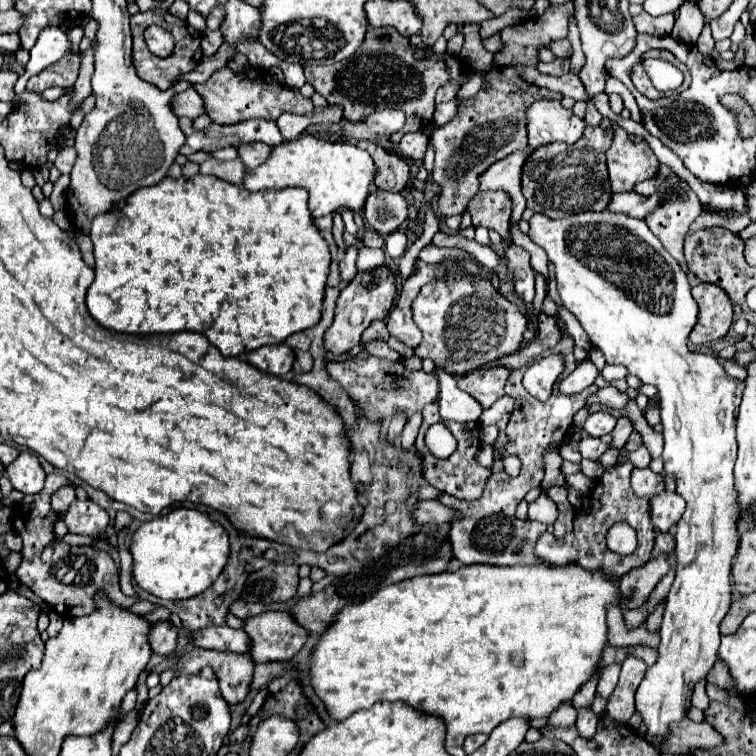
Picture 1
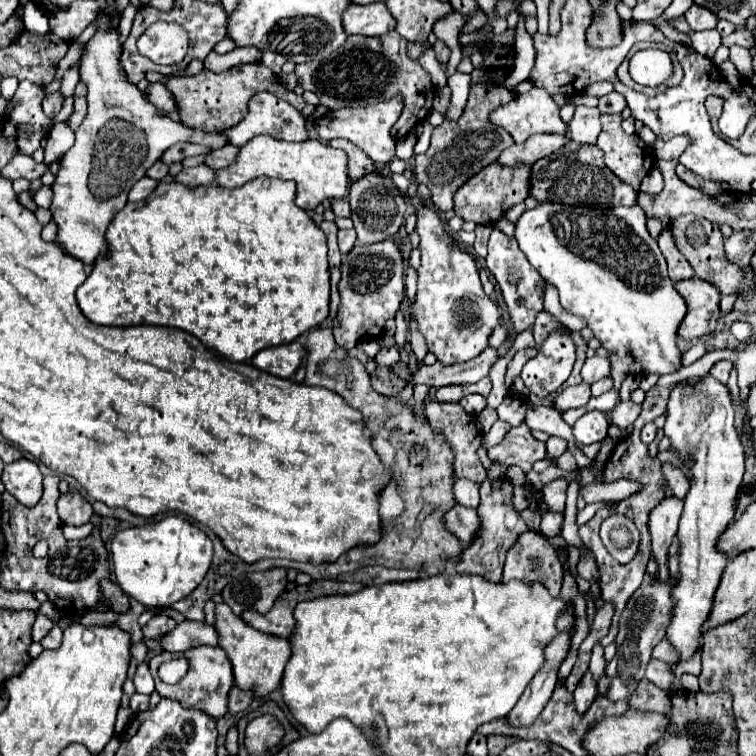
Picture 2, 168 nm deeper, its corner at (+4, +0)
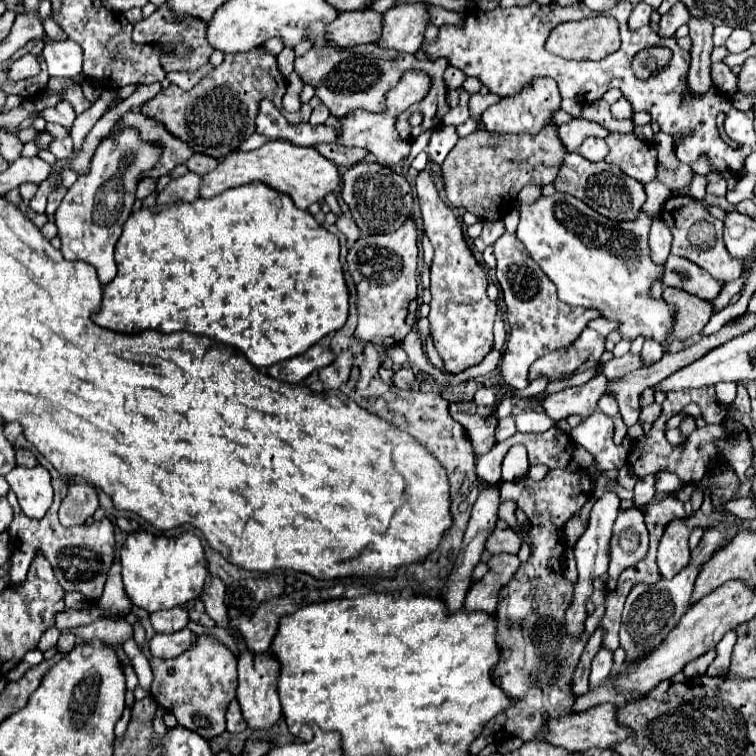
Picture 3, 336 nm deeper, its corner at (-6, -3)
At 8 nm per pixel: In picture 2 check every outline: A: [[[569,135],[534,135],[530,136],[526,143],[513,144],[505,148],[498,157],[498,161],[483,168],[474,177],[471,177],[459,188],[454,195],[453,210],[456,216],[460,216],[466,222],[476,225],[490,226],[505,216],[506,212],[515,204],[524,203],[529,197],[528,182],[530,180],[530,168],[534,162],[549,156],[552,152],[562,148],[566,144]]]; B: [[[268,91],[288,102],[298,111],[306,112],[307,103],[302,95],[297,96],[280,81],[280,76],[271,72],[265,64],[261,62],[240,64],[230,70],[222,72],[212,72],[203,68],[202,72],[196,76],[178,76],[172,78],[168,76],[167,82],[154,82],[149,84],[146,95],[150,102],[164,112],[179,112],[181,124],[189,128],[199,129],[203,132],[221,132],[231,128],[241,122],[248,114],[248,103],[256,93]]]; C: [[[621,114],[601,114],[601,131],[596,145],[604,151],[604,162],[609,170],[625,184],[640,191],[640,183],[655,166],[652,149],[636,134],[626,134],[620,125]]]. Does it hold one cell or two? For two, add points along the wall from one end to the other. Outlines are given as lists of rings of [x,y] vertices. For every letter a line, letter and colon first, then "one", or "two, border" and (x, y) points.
A: two, border (496, 163), (502, 166), (530, 165)
B: two, border (165, 84), (165, 87), (172, 94), (179, 111)
C: one

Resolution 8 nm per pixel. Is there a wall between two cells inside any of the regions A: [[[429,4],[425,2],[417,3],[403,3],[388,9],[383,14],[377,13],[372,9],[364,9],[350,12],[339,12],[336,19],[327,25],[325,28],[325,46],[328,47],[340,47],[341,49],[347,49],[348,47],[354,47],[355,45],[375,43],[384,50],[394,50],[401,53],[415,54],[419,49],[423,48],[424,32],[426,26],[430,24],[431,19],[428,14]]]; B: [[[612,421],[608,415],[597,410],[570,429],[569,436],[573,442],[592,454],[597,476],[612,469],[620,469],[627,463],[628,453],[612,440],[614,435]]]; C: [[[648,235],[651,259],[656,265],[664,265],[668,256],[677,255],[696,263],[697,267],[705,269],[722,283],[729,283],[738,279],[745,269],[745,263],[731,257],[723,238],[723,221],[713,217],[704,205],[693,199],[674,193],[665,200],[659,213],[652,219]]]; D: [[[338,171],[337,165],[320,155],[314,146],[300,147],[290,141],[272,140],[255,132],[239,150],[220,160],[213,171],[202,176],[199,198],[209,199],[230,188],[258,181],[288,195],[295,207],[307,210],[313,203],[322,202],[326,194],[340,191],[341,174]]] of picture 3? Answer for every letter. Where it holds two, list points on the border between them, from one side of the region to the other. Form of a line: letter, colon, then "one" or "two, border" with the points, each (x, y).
A: two, border (383, 14), (380, 18), (380, 34), (375, 42)
B: one
C: two, border (659, 216), (671, 233), (671, 253)
D: two, border (273, 140), (269, 140), (253, 149), (240, 149)

